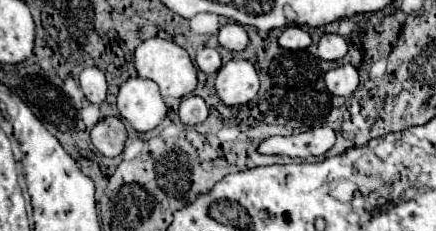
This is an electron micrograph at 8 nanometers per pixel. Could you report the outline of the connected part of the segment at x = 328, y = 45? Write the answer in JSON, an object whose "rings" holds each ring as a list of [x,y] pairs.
{"rings":[[[323,35],[319,41],[319,57],[325,61],[337,61],[347,53],[347,43],[341,35]]]}

